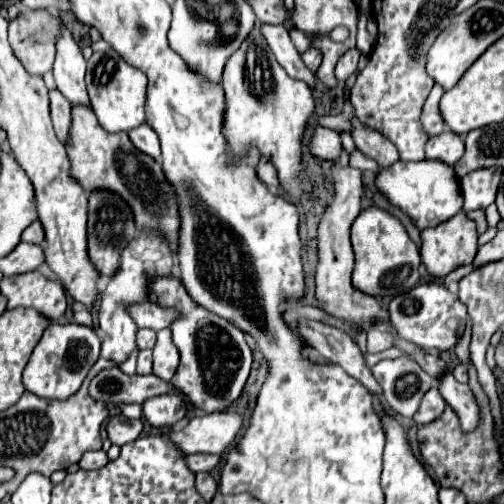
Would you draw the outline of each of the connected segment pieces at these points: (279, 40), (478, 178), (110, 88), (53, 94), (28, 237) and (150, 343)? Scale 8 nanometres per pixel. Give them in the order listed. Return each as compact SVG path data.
M262 25L262 33L276 55L276 61L286 69L286 73L294 79L302 79L308 83L308 87L314 89L316 85L316 75L304 65L300 53L296 51L288 31L284 25Z
M476 169L462 179L458 179L460 193L464 197L462 211L486 209L496 199L496 189L500 185L502 169Z
M116 51L106 53L94 53L88 59L86 69L86 89L92 103L94 113L98 115L98 121L104 129L110 129L110 133L118 131L130 131L144 121L144 101L146 101L146 75L128 65Z
M52 89L50 91L50 115L52 115L54 131L62 143L64 143L64 137L68 137L70 113L72 113L70 101L58 89Z
M34 221L34 223L32 223L32 225L22 233L22 241L40 245L40 243L44 241L44 229L42 229L42 225L40 225L38 221Z
M138 329L136 343L138 343L140 349L154 347L154 343L156 343L156 331L152 331L152 329Z

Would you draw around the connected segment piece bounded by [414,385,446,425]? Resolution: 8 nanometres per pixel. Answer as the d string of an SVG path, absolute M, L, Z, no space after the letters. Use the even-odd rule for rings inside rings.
M434 385L434 387L424 395L422 405L420 405L420 409L416 411L416 415L414 415L414 421L416 421L418 425L426 425L428 421L434 421L436 417L440 417L440 413L444 411L444 407L446 407L446 401L440 397L438 387Z

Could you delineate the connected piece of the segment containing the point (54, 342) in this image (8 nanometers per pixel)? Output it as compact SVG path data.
M74 321L66 325L54 323L48 327L36 345L24 373L22 373L22 383L26 391L42 397L42 399L56 399L56 401L66 401L72 397L82 381L86 379L90 367L98 361L100 357L100 339L92 327L78 325Z

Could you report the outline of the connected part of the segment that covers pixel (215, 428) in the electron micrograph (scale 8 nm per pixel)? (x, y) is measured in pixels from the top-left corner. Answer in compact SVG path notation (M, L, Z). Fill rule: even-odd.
M236 411L210 413L192 417L186 427L174 429L170 435L184 453L216 453L222 455L242 429L242 415Z

